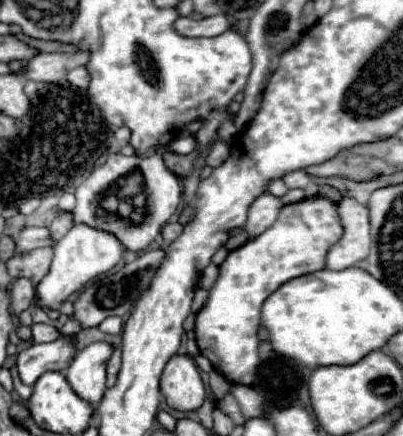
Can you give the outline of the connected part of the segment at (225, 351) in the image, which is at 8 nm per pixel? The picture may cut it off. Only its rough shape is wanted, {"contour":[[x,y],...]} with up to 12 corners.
{"contour":[[304,198],[230,252],[196,314],[200,352],[252,384],[264,300],[322,270],[338,204]]}

